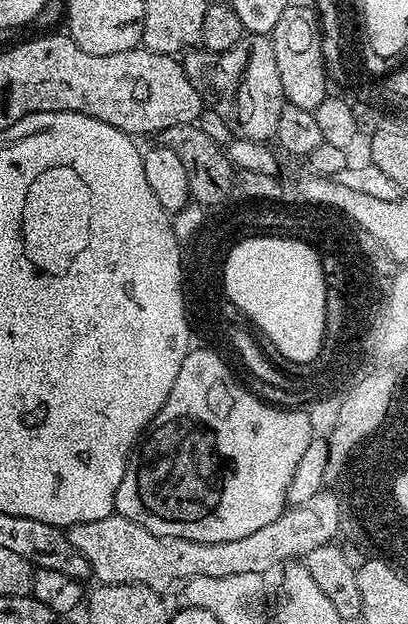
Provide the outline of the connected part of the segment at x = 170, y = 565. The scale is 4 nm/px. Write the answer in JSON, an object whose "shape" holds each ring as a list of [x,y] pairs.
{"shape":[[[321,492],[316,497],[305,497],[283,511],[272,525],[240,537],[240,541],[201,543],[180,537],[157,535],[144,529],[136,521],[117,513],[100,521],[88,521],[69,528],[72,545],[88,561],[90,573],[99,584],[135,583],[159,593],[169,587],[177,588],[192,577],[228,577],[231,573],[260,573],[265,576],[270,570],[301,560],[312,549],[320,549],[323,539],[329,538],[337,520],[334,499]]]}

